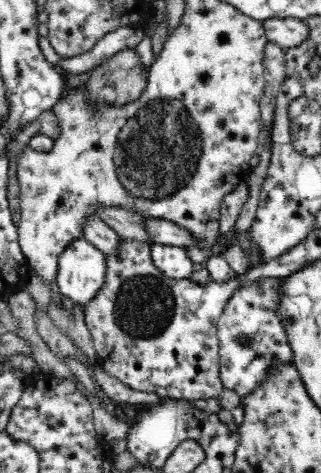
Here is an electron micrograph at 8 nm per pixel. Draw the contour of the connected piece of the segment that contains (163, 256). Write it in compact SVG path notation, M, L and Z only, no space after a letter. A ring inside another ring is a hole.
M153 244L151 256L154 265L173 279L188 279L197 269L184 248Z

